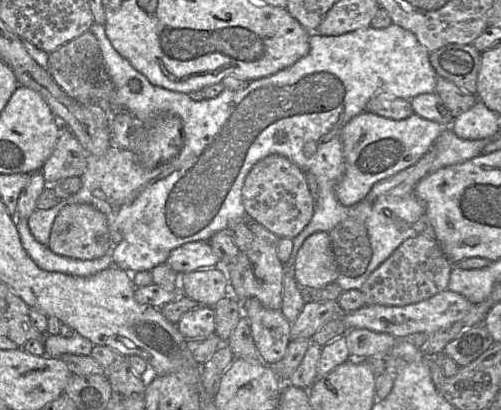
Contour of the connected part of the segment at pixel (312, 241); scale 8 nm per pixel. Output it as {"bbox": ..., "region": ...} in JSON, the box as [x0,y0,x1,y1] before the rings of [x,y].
{"bbox":[294,232,337,288],"region":[[[328,232],[310,235],[298,251],[294,276],[300,287],[321,288],[336,281],[337,267]]]}

